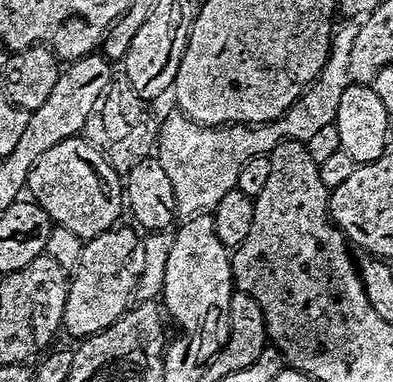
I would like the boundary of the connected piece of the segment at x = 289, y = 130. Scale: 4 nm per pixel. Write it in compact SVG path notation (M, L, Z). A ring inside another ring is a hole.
M343 23L347 24L334 29L331 53L324 60L319 76L300 92L298 98L291 101L290 108L285 108L282 116L265 124L212 126L198 119L190 120L187 117L190 115L174 110L161 120L157 159L161 170L165 170L165 178L173 182L175 210L180 217L190 218L214 209L215 204L225 198L225 194L236 188L237 174L241 174L241 166L245 166L249 158L270 154L284 140L306 142L324 126L335 123L341 94L345 94L349 83L349 50L353 50L353 38L357 38L359 29L358 23Z

